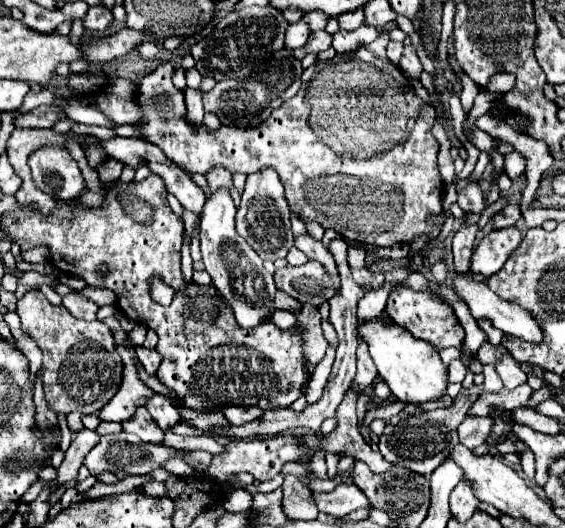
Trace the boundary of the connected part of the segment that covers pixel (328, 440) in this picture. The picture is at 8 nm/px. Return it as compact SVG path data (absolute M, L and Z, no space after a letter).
M348 388L348 392L344 394L344 400L340 402L340 408L336 408L336 420L338 420L336 430L332 430L330 434L322 436L322 438L318 438L316 434L302 434L302 436L300 436L300 440L304 440L304 444L308 444L308 448L312 448L312 456L308 456L308 460L296 460L296 464L310 466L314 454L322 450L324 454L344 454L344 456L352 456L354 460L360 460L360 462L368 464L368 468L370 468L372 472L376 472L376 474L388 470L390 466L392 466L392 468L396 466L396 464L384 460L384 456L380 456L380 452L372 450L372 448L364 442L362 434L358 432L358 418L356 418L356 402L358 402L358 396L360 396L360 392L358 392L356 388Z

